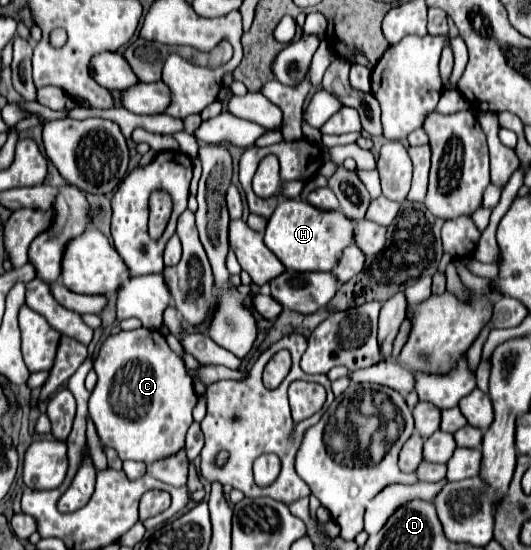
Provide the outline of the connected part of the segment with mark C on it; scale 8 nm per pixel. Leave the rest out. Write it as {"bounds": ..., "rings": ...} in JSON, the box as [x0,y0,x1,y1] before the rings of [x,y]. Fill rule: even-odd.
{"bounds":[90,328,198,464],"rings":[[[138,328],[108,336],[94,360],[94,370],[98,374],[98,384],[90,396],[90,418],[96,424],[104,446],[114,448],[122,460],[146,464],[176,454],[184,446],[184,436],[192,424],[192,408],[196,406],[198,396],[192,378],[186,374],[184,362],[170,350],[166,338],[158,330]]]}

